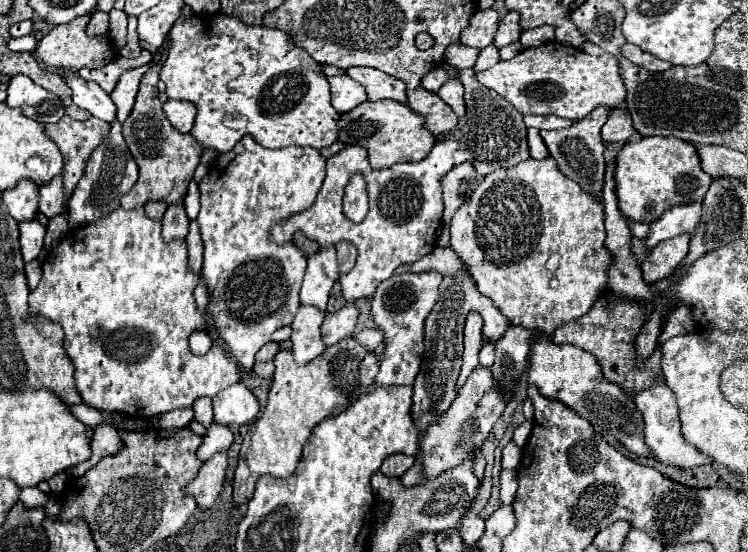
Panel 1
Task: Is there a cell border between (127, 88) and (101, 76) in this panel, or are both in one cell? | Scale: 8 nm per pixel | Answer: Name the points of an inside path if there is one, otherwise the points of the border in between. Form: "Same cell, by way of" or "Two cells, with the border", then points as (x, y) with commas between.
Two cells, with the border (110, 94), (115, 89), (115, 86), (118, 84), (119, 78), (125, 72), (128, 72), (129, 70), (135, 68), (140, 68), (141, 66), (150, 63)

